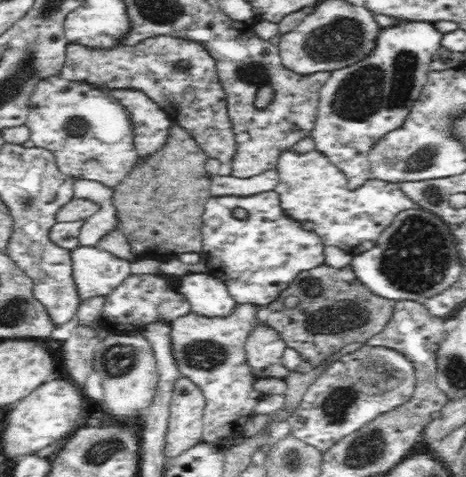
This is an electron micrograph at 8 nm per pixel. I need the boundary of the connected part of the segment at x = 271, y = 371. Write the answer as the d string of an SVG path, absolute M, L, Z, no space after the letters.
M260 324L247 340L245 357L255 377L276 377L285 381L291 371L281 363L286 345L281 342L276 331Z

